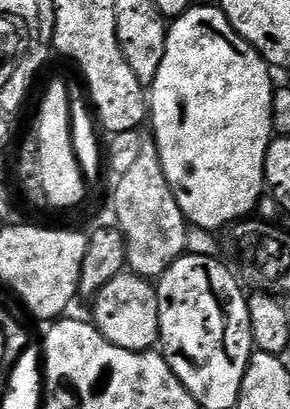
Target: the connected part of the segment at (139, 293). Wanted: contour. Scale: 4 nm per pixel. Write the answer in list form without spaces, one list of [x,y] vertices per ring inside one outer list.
[[[124,270],[93,297],[93,304],[93,323],[106,340],[113,342],[113,346],[121,346],[130,352],[150,352],[158,345],[159,293],[148,277]]]

